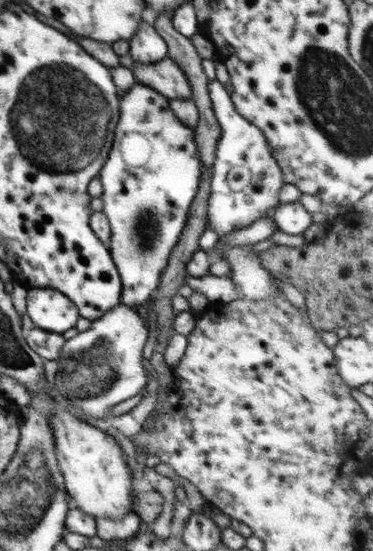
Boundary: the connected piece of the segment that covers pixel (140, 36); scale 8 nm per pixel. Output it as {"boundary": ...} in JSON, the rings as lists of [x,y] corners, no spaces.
{"boundary":[[[151,18],[139,23],[137,33],[129,39],[129,55],[137,64],[149,66],[168,57],[168,45],[151,24]]]}

